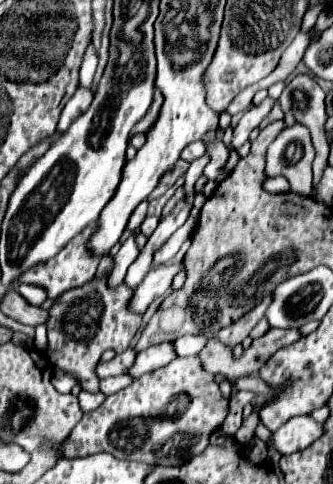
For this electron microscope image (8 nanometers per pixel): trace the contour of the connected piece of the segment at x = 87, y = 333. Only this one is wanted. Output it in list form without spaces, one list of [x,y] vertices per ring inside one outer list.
[[[91,279],[83,287],[63,293],[57,303],[49,309],[51,317],[47,321],[47,357],[61,371],[71,373],[85,391],[97,393],[101,379],[95,375],[103,351],[113,349],[115,353],[129,349],[133,335],[141,325],[141,315],[131,315],[125,307],[133,291],[123,283],[113,291],[107,287],[107,281]]]

